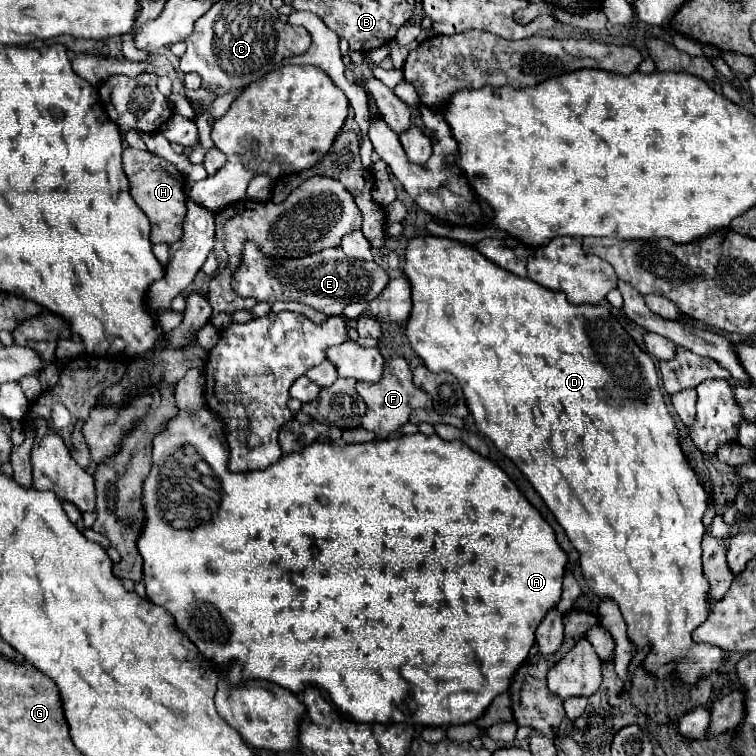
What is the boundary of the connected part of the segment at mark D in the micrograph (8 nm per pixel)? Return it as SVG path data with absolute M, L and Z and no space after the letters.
M419 236L413 238L407 246L405 254L405 276L411 282L413 288L413 310L405 328L405 334L411 342L411 348L423 358L423 364L431 372L447 370L453 376L457 376L459 384L463 386L467 408L475 418L475 426L481 434L485 434L505 456L509 456L517 468L527 476L527 480L533 484L533 488L539 492L539 496L545 500L557 522L563 526L567 538L575 546L575 550L581 554L579 564L583 578L591 592L599 598L607 598L617 602L625 622L627 622L627 636L631 644L639 650L643 646L651 646L647 660L643 666L657 678L667 680L669 676L677 676L681 684L695 684L699 678L717 672L719 666L725 664L727 654L711 644L695 642L691 638L691 632L701 626L711 608L709 608L709 580L705 580L703 562L701 562L701 538L705 534L703 526L703 514L709 506L709 496L705 496L705 488L701 480L697 480L697 472L689 464L681 438L679 428L669 414L663 394L659 390L659 376L653 358L643 352L635 340L623 330L623 326L613 318L613 314L597 304L597 306L573 306L567 302L563 292L553 292L543 286L537 286L529 278L519 278L485 256L481 256L471 244L463 244L449 238L437 238L437 236Z

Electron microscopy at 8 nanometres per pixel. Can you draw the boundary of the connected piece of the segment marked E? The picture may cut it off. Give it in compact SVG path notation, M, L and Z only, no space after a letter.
M245 244L243 266L233 276L233 288L243 298L255 298L259 302L303 302L319 312L325 312L327 316L341 314L351 302L369 302L377 298L387 282L389 274L385 268L375 262L349 258L341 252L341 248L315 252L313 256L297 260L269 260L269 256L261 256L253 244Z

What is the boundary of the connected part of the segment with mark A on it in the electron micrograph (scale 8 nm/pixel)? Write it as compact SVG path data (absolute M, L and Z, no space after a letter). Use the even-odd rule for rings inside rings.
M209 406L199 408L197 412L187 412L187 410L179 410L179 414L167 422L165 430L161 430L159 434L155 434L153 438L153 466L151 466L151 474L147 476L147 480L143 482L143 512L145 512L145 522L143 522L143 530L141 536L137 540L137 548L139 554L143 556L143 582L147 588L147 596L149 600L157 600L157 604L165 606L169 610L169 614L175 620L175 626L179 632L183 632L199 650L201 654L219 664L221 668L227 670L227 676L233 684L243 684L245 680L269 680L273 684L279 684L287 690L291 690L293 694L301 694L305 688L313 686L317 688L333 706L337 706L343 714L347 714L351 720L361 720L361 722L379 722L379 724L389 724L395 722L395 710L399 708L399 704L405 700L407 692L411 690L413 700L417 702L417 710L412 714L409 721L413 724L425 724L425 726L453 726L453 724L467 724L467 722L475 722L485 708L493 702L495 696L499 696L501 692L505 692L511 686L511 678L513 672L521 666L521 662L529 656L529 650L535 642L535 630L541 624L545 612L553 606L557 606L557 600L561 596L561 582L563 582L563 572L565 572L565 564L567 564L567 554L559 548L557 540L555 540L555 532L553 528L543 520L543 516L525 500L525 496L517 490L517 486L513 484L513 480L495 464L491 464L487 458L483 458L481 454L477 454L475 450L471 450L465 442L445 442L441 440L437 434L425 436L421 432L413 434L413 436L395 436L395 438L387 438L387 440L373 440L367 444L327 444L327 442L313 442L309 448L294 452L283 456L277 464L261 470L261 472L243 472L243 474L235 474L229 472L227 468L227 460L229 460L229 444L225 438L225 424L219 416L215 416L215 412ZM203 476L211 476L217 484L219 490L213 490L209 486L203 484ZM311 546L317 546L317 552L311 552Z

